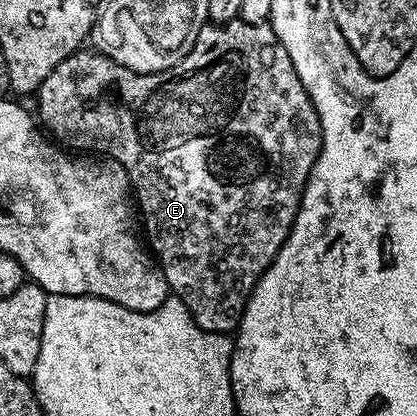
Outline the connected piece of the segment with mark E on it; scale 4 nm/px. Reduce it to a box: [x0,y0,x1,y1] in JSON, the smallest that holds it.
[38,17,322,332]

